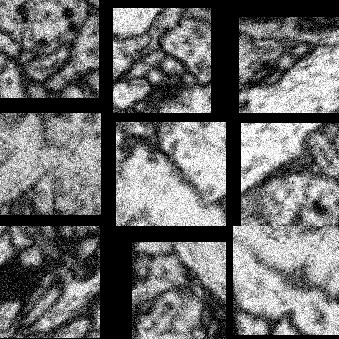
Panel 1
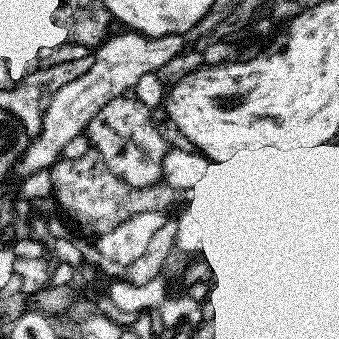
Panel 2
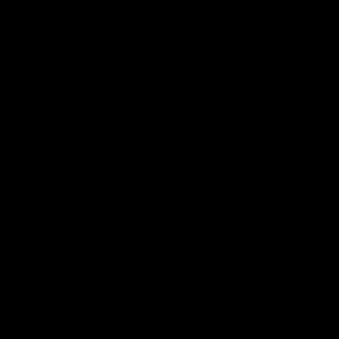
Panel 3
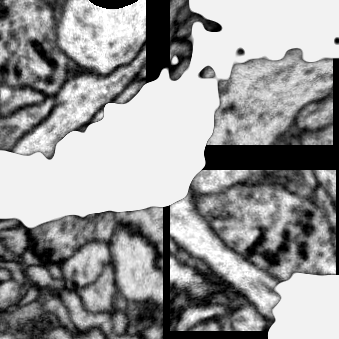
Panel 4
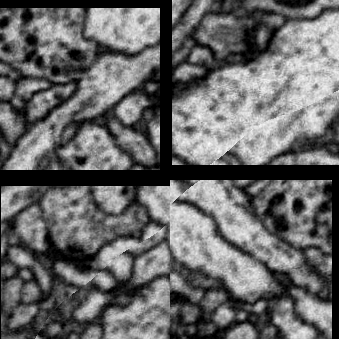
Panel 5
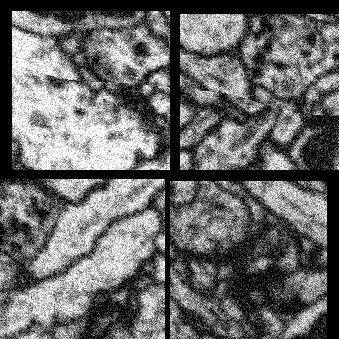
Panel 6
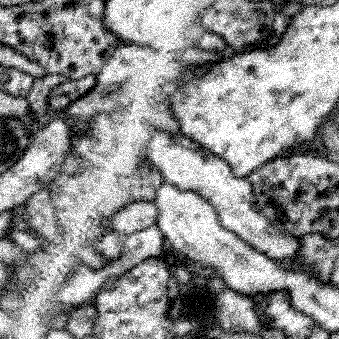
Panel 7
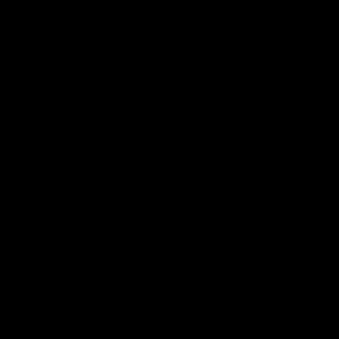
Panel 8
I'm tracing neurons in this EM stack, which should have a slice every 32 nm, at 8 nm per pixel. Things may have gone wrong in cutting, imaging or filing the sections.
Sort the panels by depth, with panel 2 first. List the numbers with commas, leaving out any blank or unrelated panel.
2, 4, 5, 7, 1, 6

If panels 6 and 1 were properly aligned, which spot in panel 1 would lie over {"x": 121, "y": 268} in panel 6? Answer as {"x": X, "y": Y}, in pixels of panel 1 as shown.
{"x": 214, "y": 277}

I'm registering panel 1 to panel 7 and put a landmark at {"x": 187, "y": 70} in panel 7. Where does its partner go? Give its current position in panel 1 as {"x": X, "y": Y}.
{"x": 156, "y": 89}

